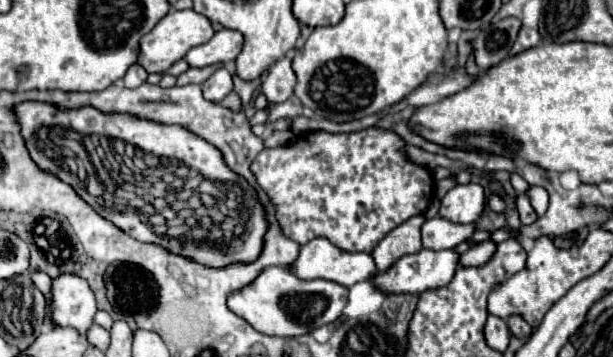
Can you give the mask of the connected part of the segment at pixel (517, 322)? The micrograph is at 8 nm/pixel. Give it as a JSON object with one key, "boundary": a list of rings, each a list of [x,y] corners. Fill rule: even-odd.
{"boundary":[[[518,316],[508,318],[508,328],[510,328],[512,336],[522,338],[522,340],[526,340],[526,338],[532,334],[532,326],[530,326],[530,324],[526,324],[526,322],[524,322],[522,318],[518,318]]]}

